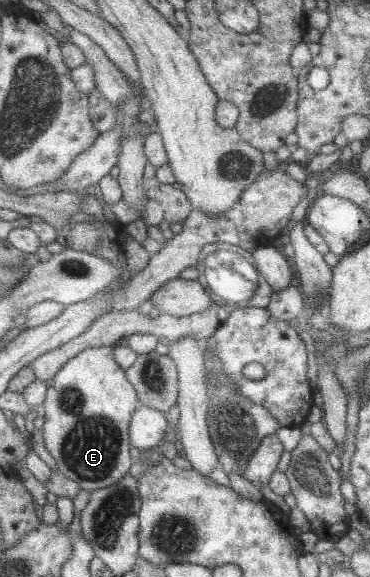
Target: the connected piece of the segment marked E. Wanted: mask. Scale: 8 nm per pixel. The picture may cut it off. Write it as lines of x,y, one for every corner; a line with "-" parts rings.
103,346
81,352
57,373
46,400
46,425
43,429
46,446
57,460
59,470
90,492
120,483
137,462
131,452
132,424
134,415
142,406
142,400
138,387
128,377
127,369
116,358
116,348

